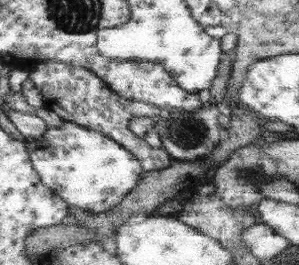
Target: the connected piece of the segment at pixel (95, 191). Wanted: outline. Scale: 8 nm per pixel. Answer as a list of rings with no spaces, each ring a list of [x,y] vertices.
[[[68,121],[61,126],[48,126],[41,136],[29,140],[28,148],[43,184],[62,196],[70,207],[89,212],[101,213],[118,207],[146,171],[138,157],[119,141]]]

